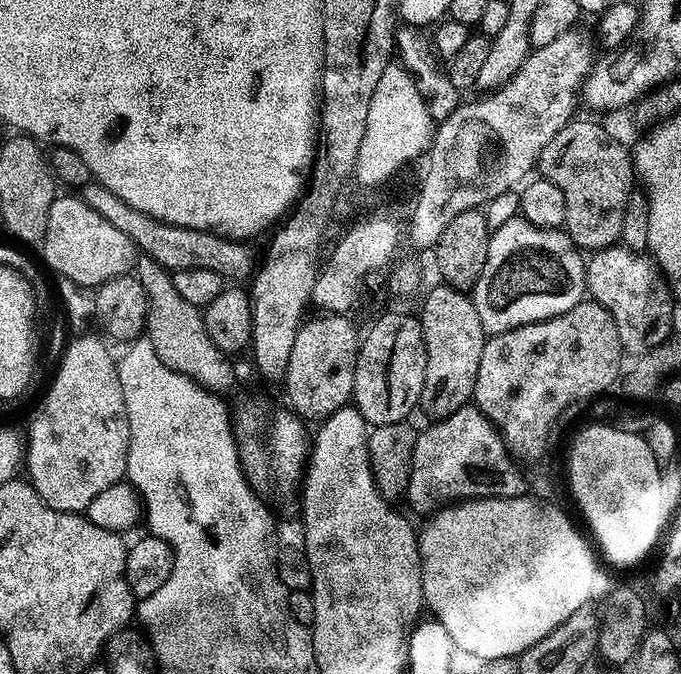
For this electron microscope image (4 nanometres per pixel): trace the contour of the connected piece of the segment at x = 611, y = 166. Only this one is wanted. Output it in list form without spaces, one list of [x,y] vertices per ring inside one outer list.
[[[573,118],[568,121],[542,150],[538,172],[562,190],[566,202],[563,231],[581,250],[611,248],[622,234],[626,202],[634,195],[634,156],[592,120]]]

